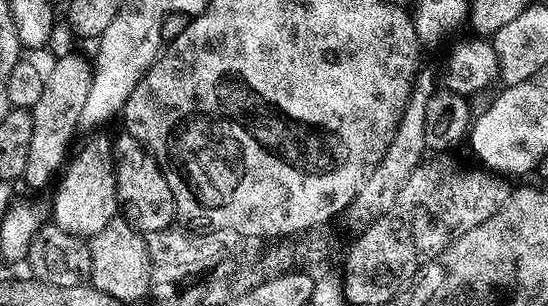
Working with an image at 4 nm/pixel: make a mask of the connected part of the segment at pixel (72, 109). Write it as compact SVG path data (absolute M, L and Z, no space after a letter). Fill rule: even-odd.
M77 54L61 56L52 69L47 69L42 86L42 95L36 105L31 108L34 134L30 138L30 158L26 158L26 170L23 181L34 188L44 188L51 180L52 175L59 173L65 167L64 154L72 142L72 135L80 124L80 119L85 119L84 107L90 94L94 68Z

